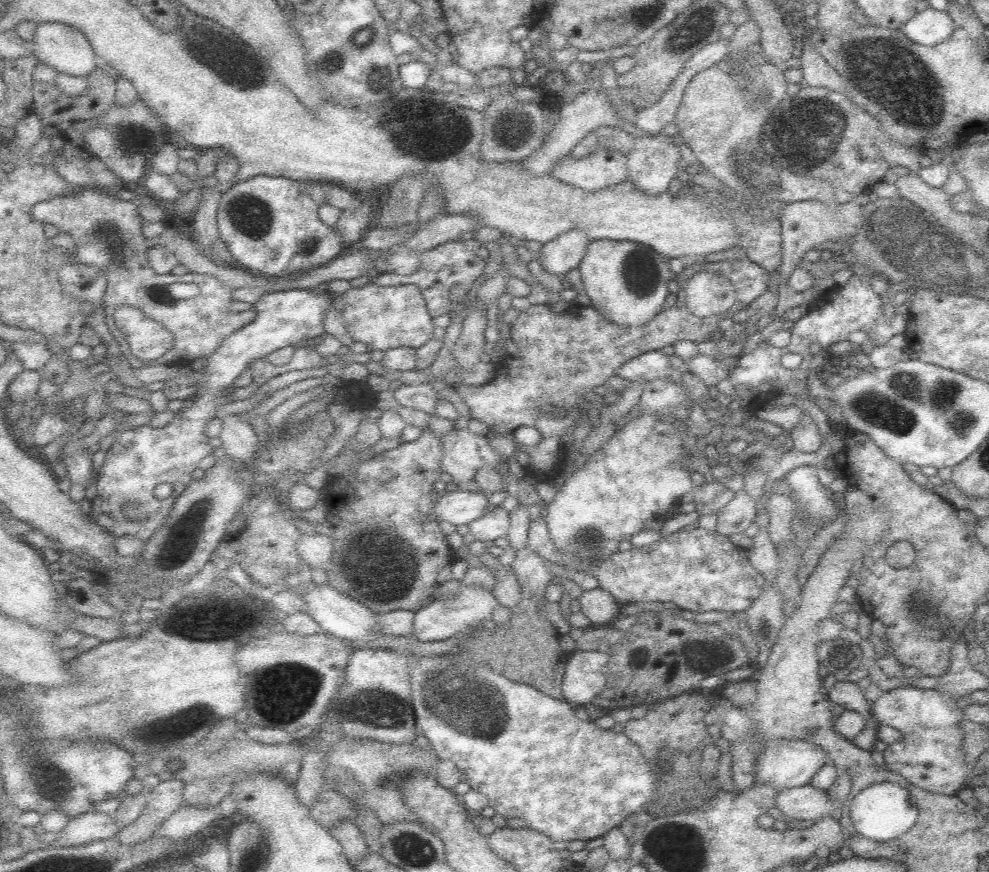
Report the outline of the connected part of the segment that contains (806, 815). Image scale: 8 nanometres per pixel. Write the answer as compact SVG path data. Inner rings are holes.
M810 783L777 791L774 806L783 812L784 818L796 823L818 821L832 814L838 804L832 803L826 791L813 787Z

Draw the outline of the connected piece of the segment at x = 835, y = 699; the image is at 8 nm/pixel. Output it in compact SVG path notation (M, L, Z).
M838 680L830 691L826 692L832 704L841 705L844 709L855 711L864 719L871 717L870 703L864 697L864 688L855 682Z

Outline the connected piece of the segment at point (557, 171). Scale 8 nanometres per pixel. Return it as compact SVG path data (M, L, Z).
M599 146L586 158L574 158L569 154L562 156L552 165L550 173L582 191L593 192L622 182L627 178L626 168L627 155L610 147Z

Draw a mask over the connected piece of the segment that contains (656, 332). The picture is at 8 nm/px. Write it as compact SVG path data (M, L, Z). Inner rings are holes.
M747 257L742 260L734 260L732 262L704 262L704 264L694 264L690 268L686 268L676 281L680 287L677 292L677 301L670 308L662 309L654 318L650 319L646 324L639 327L622 327L618 326L606 318L604 318L594 307L578 308L576 312L562 311L561 313L553 312L550 304L531 304L520 312L518 317L510 325L511 340L518 346L518 353L512 356L503 355L497 366L494 377L481 386L463 384L458 390L464 402L469 406L472 418L484 422L489 430L494 430L502 436L515 441L515 430L519 426L534 426L540 431L542 438L538 444L534 446L524 446L515 441L516 451L524 452L528 455L528 466L525 472L528 476L538 480L553 479L563 469L562 446L560 438L566 433L572 433L576 424L580 420L588 417L584 414L582 402L584 399L592 396L592 390L596 386L600 386L606 382L611 376L617 375L618 369L626 362L645 354L652 350L661 350L662 348L680 342L680 340L688 340L696 344L706 342L720 333L717 323L723 317L731 318L743 308L747 308L762 294L769 289L770 274L762 266L750 261ZM704 268L714 268L715 274L720 274L728 278L736 289L736 302L727 312L714 314L712 316L696 316L692 314L685 303L685 289L688 280L702 272Z

